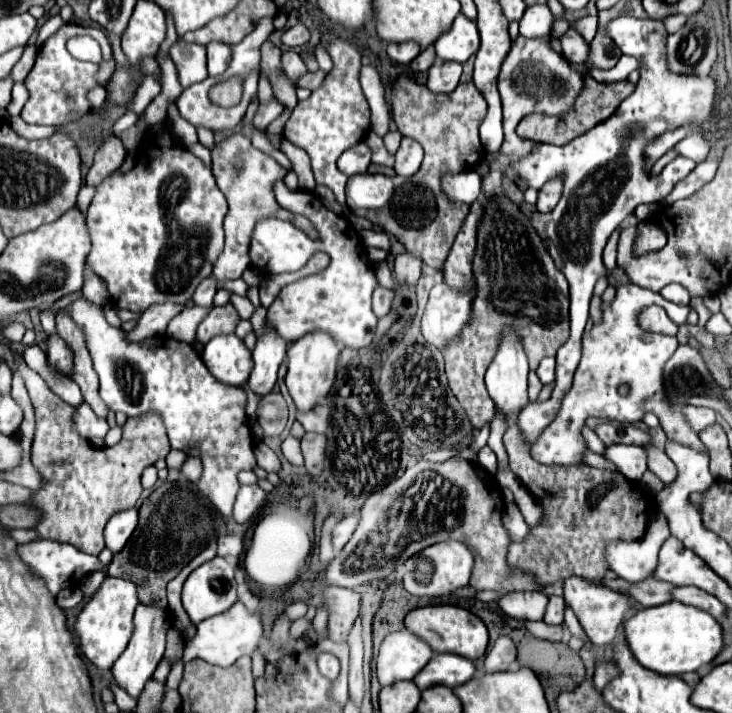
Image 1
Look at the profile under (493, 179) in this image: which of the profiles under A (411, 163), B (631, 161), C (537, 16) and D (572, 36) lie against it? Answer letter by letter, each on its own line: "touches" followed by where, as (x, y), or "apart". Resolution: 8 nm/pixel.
A: apart
B: touches (518, 159)
C: touches (533, 39)
D: touches (566, 58)

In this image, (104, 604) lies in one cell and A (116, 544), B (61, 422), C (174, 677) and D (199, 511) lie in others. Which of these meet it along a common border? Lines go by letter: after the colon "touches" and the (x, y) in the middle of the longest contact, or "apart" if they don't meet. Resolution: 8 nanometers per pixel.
A: apart
B: apart
C: apart
D: touches (128, 580)

